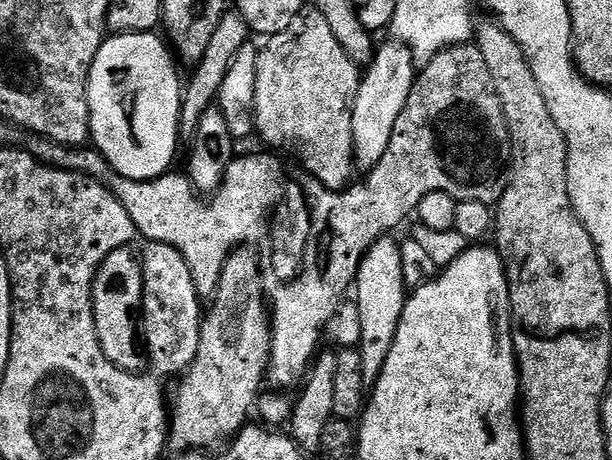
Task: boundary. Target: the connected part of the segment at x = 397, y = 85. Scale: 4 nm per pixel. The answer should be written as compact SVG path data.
M390 41L378 48L375 58L360 78L357 97L353 101L353 149L355 165L366 173L381 161L385 149L389 147L389 137L393 137L393 125L401 117L401 109L409 101L409 93L417 78L417 64L411 51L404 43Z

